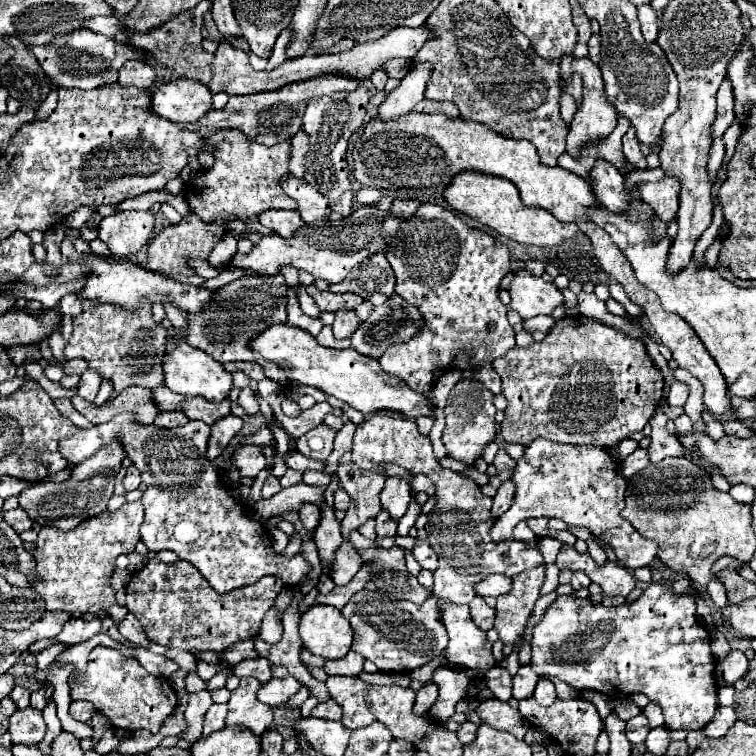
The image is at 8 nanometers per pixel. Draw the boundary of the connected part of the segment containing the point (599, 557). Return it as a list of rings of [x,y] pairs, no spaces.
[[[587,542],[587,546],[589,546],[589,556],[597,562],[597,566],[603,566],[609,558],[607,558],[607,554],[605,554],[605,550],[603,548],[599,548],[595,542]]]

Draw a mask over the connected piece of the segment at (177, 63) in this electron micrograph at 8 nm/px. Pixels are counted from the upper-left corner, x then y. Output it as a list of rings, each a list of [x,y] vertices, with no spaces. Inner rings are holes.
[[[199,2],[195,8],[191,8],[191,12],[183,14],[183,16],[175,18],[171,24],[165,24],[163,28],[159,28],[159,32],[149,32],[147,36],[133,36],[131,42],[139,48],[147,48],[159,64],[165,64],[167,68],[171,68],[179,76],[209,84],[211,82],[213,54],[209,54],[201,48],[201,42],[203,42],[203,16],[209,8],[211,8],[211,2]]]

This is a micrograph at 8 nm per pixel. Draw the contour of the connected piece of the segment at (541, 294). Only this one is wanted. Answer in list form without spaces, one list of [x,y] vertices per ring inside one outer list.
[[[527,270],[515,272],[515,278],[509,284],[509,294],[511,308],[517,310],[523,320],[539,314],[551,314],[555,306],[565,302],[561,290],[553,282],[545,282]]]

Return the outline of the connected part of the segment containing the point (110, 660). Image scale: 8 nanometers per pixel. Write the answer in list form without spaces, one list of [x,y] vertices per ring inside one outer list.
[[[97,646],[89,654],[89,662],[83,672],[69,676],[71,700],[87,700],[97,712],[109,718],[115,728],[139,730],[147,728],[153,734],[159,732],[163,720],[177,706],[177,692],[163,676],[149,674],[135,658],[127,658],[117,650]]]

